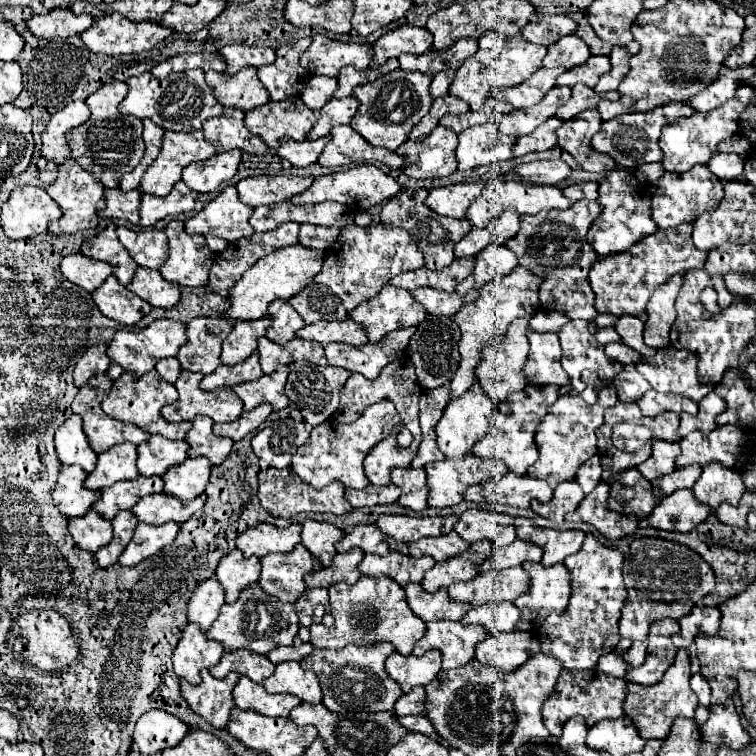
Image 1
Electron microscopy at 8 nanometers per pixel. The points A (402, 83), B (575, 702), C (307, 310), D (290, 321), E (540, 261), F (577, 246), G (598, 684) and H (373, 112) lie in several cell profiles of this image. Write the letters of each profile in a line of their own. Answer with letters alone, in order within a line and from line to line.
A H
B G
C
D
E F

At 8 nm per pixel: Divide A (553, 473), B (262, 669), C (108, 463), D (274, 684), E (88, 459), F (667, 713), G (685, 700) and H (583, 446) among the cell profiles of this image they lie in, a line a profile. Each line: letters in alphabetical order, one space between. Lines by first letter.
A H
B
C
D
E
F G

